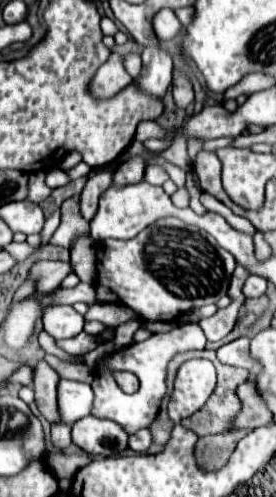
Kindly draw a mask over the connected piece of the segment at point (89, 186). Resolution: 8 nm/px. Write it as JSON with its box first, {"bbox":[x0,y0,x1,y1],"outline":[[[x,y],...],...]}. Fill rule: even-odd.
{"bbox":[80,168,112,222],"outline":[[[106,168],[96,170],[96,174],[88,178],[88,182],[80,194],[80,212],[88,222],[96,214],[98,200],[108,190],[108,186],[112,186],[112,172]]]}

